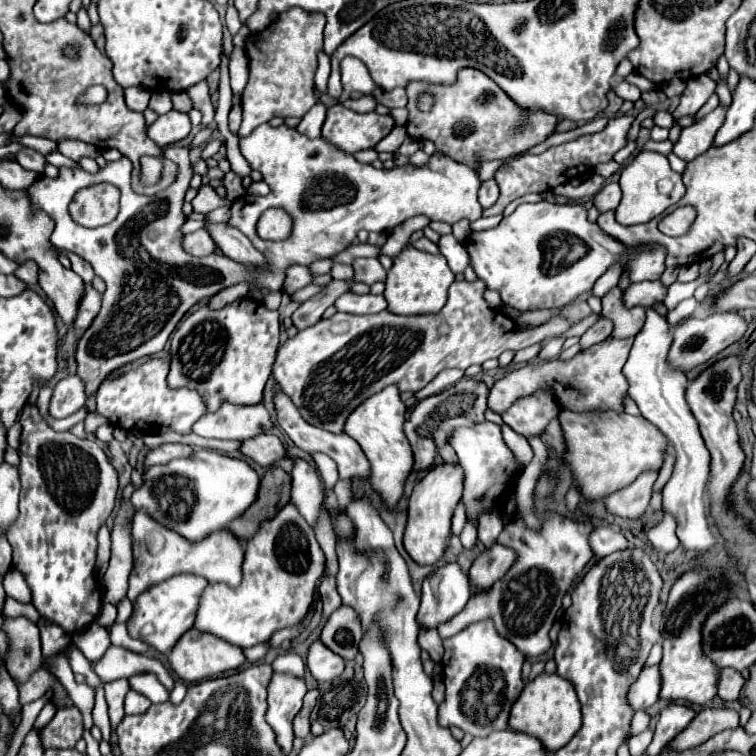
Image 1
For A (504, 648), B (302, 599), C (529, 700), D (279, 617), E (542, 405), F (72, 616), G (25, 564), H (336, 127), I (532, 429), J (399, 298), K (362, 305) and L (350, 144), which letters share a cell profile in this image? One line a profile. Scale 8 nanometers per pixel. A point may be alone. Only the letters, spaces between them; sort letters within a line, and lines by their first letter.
A
B D
C
E I
F G
H L
J
K

